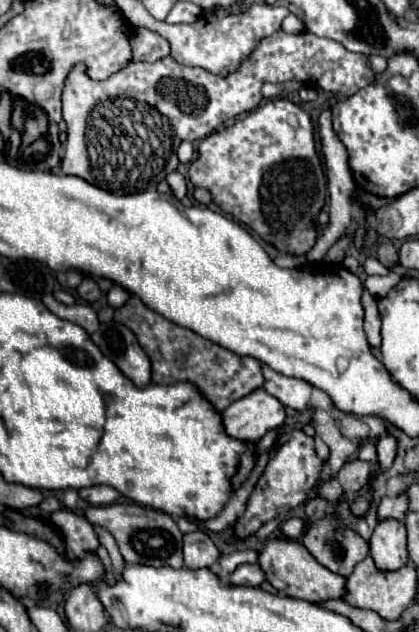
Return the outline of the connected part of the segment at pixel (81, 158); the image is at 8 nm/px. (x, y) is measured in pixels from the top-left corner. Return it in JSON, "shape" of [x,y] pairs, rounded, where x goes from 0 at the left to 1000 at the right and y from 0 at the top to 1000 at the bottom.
{"shape":[[[673,47],[654,51],[644,60],[630,60],[606,85],[539,123],[520,123],[482,108],[453,108],[415,98],[406,89],[377,98],[310,98],[301,111],[263,120],[258,127],[229,130],[205,123],[205,108],[181,104],[158,127],[158,139],[148,146],[148,180],[162,196],[162,222],[158,241],[148,250],[148,272],[191,278],[220,294],[234,294],[267,307],[329,307],[348,301],[368,301],[406,272],[425,266],[420,237],[430,225],[482,222],[501,215],[530,193],[606,174],[625,158],[625,133],[635,130],[687,130],[721,127],[759,136],[778,146],[816,146],[826,152],[850,149],[864,136],[893,130],[893,114],[874,101],[869,85],[850,85],[826,79],[816,70],[749,57],[740,51],[683,54]]]}

